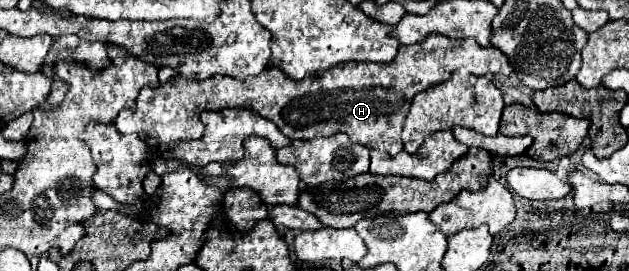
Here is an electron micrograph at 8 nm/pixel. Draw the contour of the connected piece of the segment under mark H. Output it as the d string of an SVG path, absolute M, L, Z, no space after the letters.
M431 35L415 45L401 45L395 61L389 63L367 63L367 65L337 65L335 69L323 71L323 73L309 73L303 81L291 81L291 77L283 77L279 69L265 69L263 73L255 77L247 77L247 81L235 81L235 77L211 77L199 81L187 81L183 77L173 79L159 87L143 87L137 97L137 107L123 109L114 121L119 133L137 133L147 143L165 145L171 141L181 139L199 139L199 115L203 111L221 111L225 107L249 107L255 109L255 113L267 117L273 121L283 135L291 139L315 139L315 137L329 137L331 133L347 133L353 143L361 143L369 149L387 151L391 155L397 155L403 151L401 141L401 127L403 119L407 115L407 109L413 101L413 97L431 85L441 83L447 79L453 71L467 71L473 75L509 75L511 67L507 57L495 49L495 47L481 47L477 41L455 41L439 35Z

